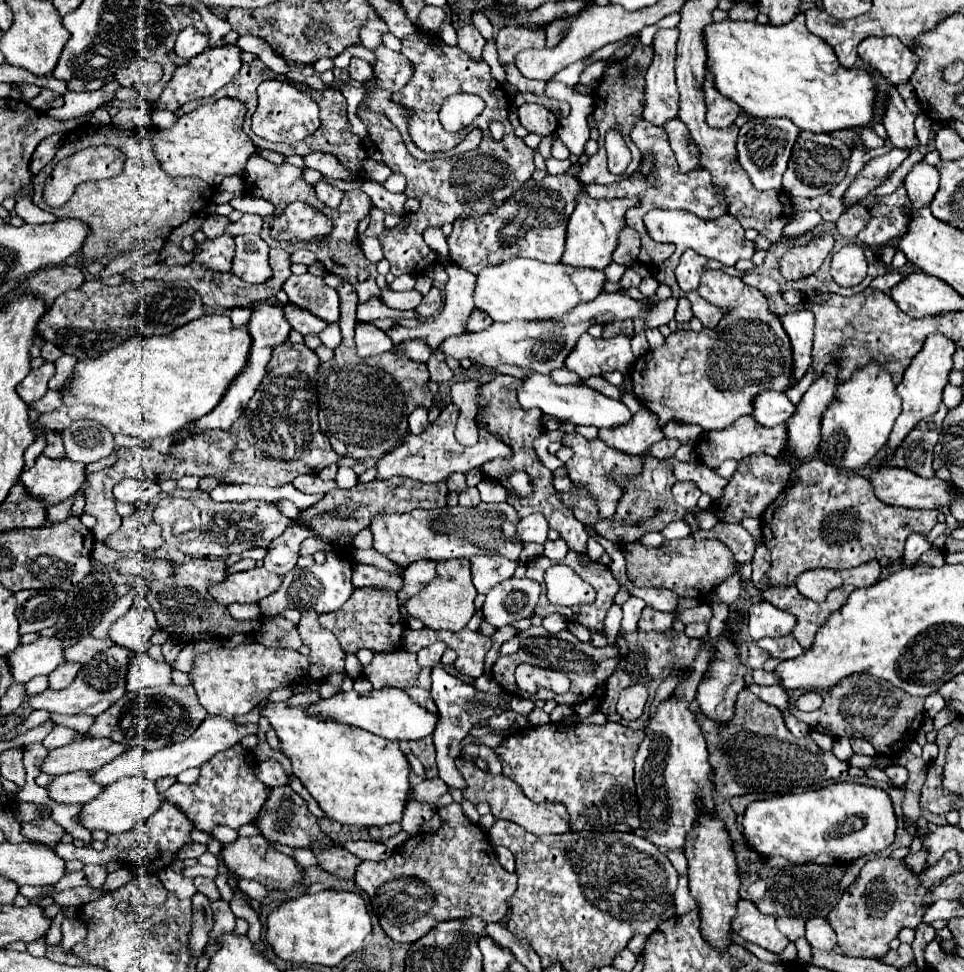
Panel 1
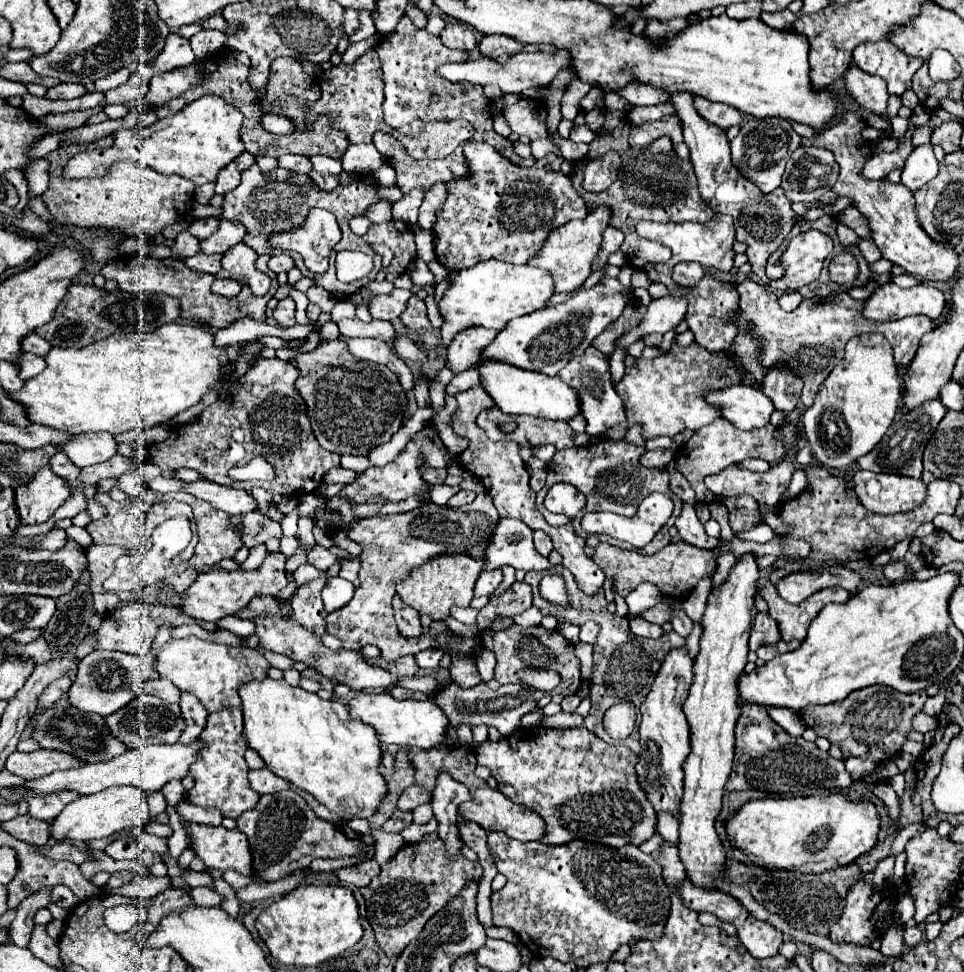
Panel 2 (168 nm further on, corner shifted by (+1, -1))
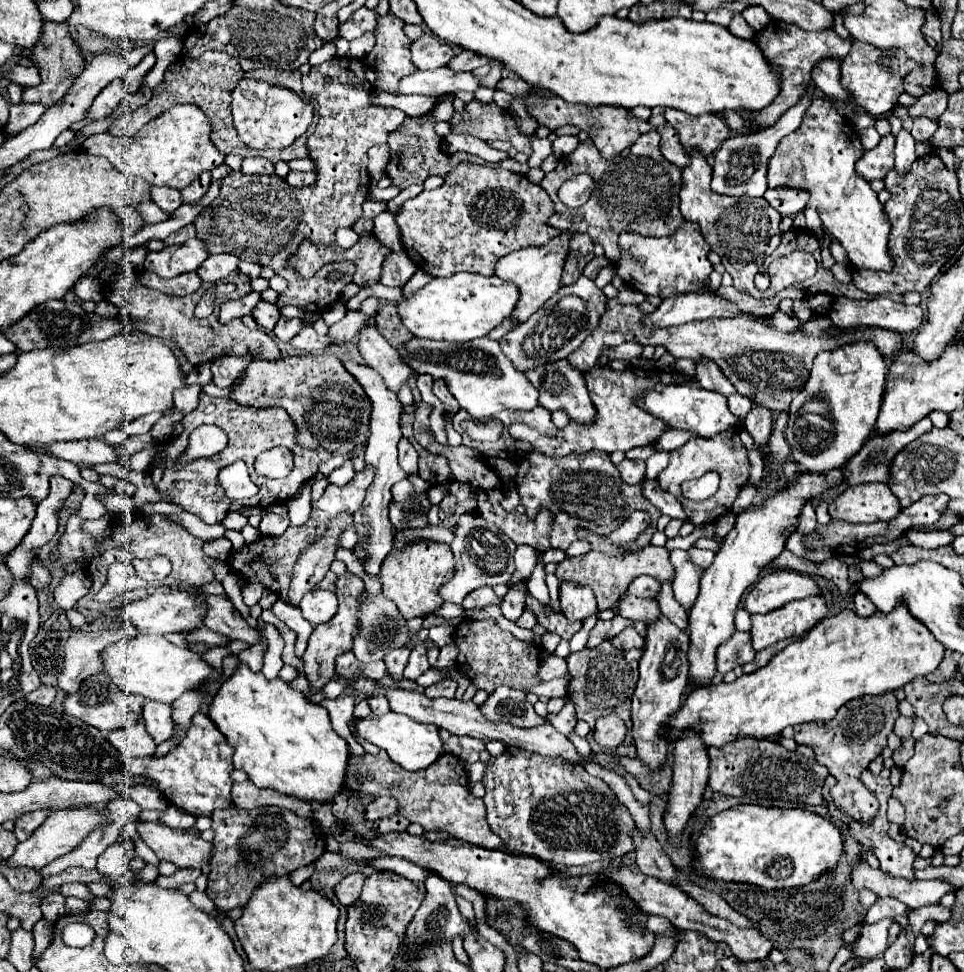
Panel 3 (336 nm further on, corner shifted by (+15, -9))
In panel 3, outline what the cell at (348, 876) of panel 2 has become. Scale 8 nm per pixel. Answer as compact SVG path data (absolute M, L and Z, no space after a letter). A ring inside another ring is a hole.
M353 873L353 875L347 875L337 887L335 887L335 895L339 899L341 905L353 905L357 903L357 897L361 893L361 885L365 881L365 875L363 873Z

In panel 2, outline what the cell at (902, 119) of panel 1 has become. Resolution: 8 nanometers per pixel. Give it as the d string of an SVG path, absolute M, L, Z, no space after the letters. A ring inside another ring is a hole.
M849 65L845 73L845 89L863 109L885 117L889 93L883 79L863 73L857 65Z

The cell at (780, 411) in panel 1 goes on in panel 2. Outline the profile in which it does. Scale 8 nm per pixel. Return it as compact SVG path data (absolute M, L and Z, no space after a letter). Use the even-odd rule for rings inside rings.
M731 385L717 391L707 391L705 401L719 409L721 417L733 423L737 429L755 429L769 423L773 403L761 393L747 385Z

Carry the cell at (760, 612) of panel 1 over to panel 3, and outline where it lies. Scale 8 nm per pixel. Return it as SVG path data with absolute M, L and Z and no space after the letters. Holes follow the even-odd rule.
M737 631L733 637L723 643L717 649L717 671L727 673L733 671L735 667L741 667L749 661L755 659L755 649L751 645L751 633L749 631Z

